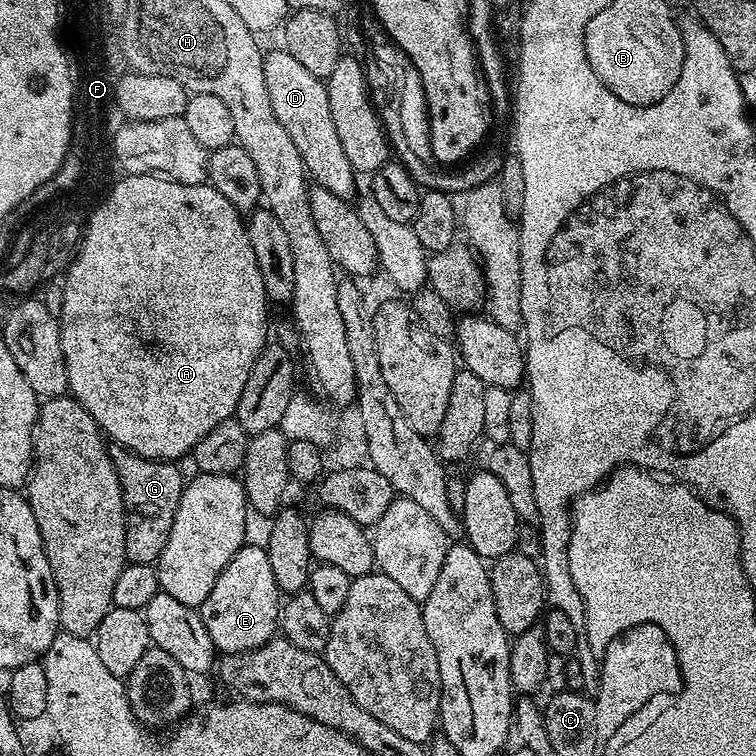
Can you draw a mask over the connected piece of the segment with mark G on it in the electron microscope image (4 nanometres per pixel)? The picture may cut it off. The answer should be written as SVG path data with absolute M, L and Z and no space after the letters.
M112 444L108 453L124 495L127 563L155 565L166 546L178 502L184 493L186 476L176 469L175 463L167 460L147 460L145 456L131 452L120 444Z

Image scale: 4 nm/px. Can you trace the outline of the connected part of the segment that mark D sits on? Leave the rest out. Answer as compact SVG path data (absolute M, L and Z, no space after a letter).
M285 48L267 51L263 60L263 74L266 90L270 97L270 106L285 126L290 140L303 158L303 164L311 179L332 194L349 199L357 180L356 173L346 158L346 152L339 141L334 118L330 112L328 88L321 80L306 68Z

